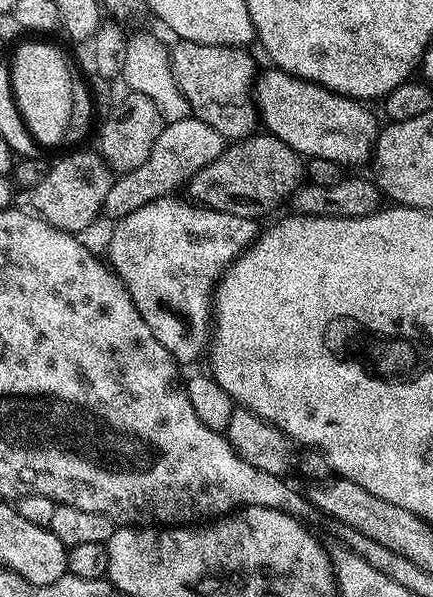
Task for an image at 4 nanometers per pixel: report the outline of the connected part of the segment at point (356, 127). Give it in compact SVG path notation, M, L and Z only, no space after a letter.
M270 69L255 80L254 94L257 96L257 110L262 126L270 134L289 145L298 155L325 161L337 161L344 169L359 169L362 163L370 164L375 154L375 140L378 139L381 123L375 120L366 102L338 95L308 79L290 75L288 71Z

